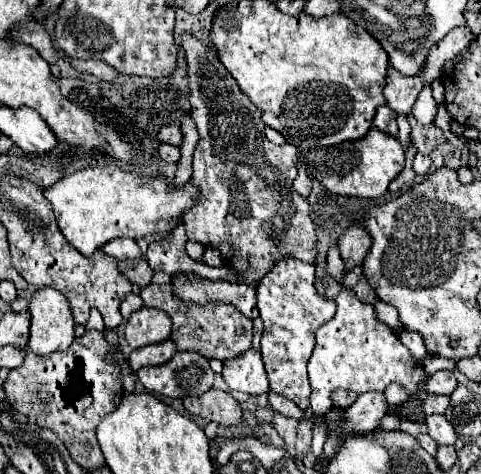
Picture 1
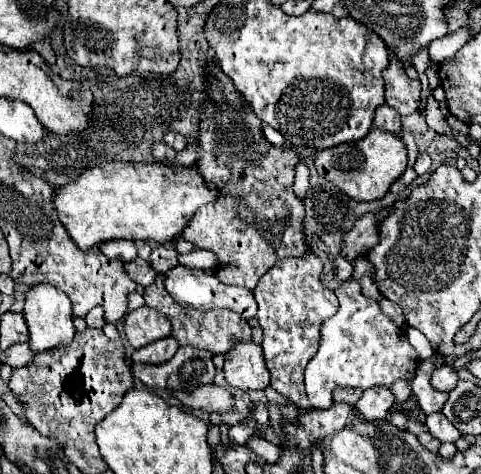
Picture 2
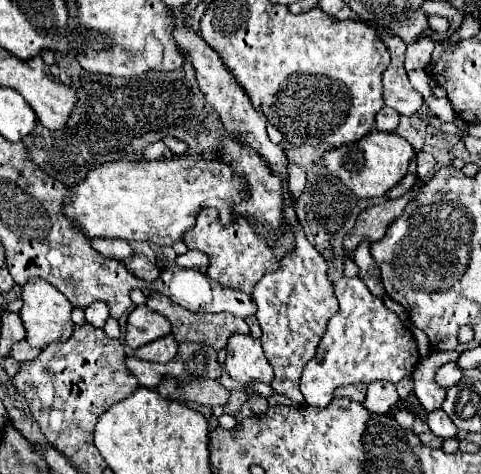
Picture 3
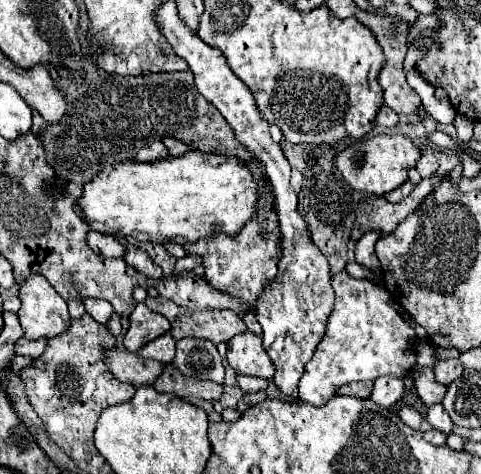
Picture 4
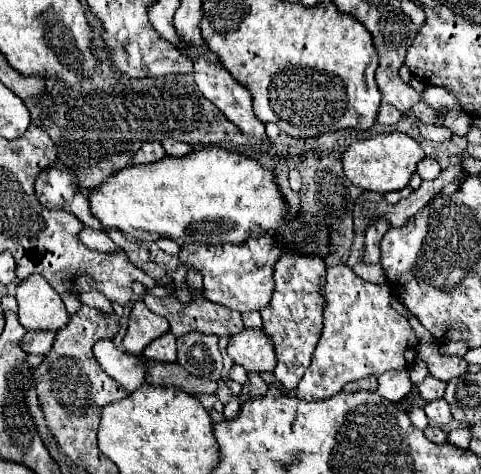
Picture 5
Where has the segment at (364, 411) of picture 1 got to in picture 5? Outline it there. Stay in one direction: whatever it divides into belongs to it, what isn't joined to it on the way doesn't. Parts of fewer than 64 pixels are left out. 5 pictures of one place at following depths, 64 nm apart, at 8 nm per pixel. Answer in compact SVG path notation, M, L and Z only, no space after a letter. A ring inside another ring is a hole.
M400 368L400 370L392 370L392 372L384 372L378 378L378 394L388 398L390 402L398 402L400 398L404 398L408 392L412 390L412 382L410 382L410 370Z

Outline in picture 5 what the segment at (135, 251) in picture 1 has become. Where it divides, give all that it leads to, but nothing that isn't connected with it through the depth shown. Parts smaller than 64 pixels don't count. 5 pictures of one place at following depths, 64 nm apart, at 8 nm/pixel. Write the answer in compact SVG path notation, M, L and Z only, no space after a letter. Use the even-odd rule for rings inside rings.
M84 228L80 232L80 242L96 252L114 252L116 250L116 244L106 236L106 232L94 230L94 228Z

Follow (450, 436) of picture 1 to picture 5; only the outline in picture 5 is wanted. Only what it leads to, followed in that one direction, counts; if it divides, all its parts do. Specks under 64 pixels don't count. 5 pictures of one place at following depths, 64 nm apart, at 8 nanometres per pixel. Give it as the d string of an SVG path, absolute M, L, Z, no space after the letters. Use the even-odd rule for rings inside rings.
M444 398L428 402L426 408L424 408L424 412L426 412L426 416L428 416L434 424L438 424L438 426L444 426L444 424L448 424L448 422L452 420L452 414L450 414L450 408L448 408L448 402L446 402Z

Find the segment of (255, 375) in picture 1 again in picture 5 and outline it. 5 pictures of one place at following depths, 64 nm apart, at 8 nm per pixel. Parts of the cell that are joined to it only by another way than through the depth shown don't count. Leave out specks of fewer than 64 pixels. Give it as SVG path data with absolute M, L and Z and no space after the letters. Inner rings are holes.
M246 328L244 332L230 336L228 356L250 372L266 372L276 366L276 352L272 352L272 340L264 336L264 330Z

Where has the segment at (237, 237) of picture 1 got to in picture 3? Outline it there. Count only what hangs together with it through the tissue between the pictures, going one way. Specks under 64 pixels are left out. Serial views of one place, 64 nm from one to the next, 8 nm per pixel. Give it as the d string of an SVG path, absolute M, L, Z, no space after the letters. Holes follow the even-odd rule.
M234 136L226 138L222 160L226 160L236 172L246 176L246 180L250 184L248 186L250 188L250 198L236 208L236 222L232 226L228 226L228 228L218 224L218 212L216 210L212 210L212 208L202 210L198 220L196 220L196 226L184 236L184 242L186 242L186 246L190 250L200 250L200 252L208 254L210 264L208 264L208 272L206 274L212 280L216 280L224 288L232 288L232 290L240 290L240 292L252 294L252 288L260 282L260 276L264 276L266 272L274 272L278 268L278 262L282 260L282 256L286 256L286 252L290 248L294 248L292 232L290 232L290 228L286 228L286 222L282 218L282 202L280 202L282 200L282 184L280 184L280 178L270 172L268 164L252 148L246 148L244 144L240 144Z

